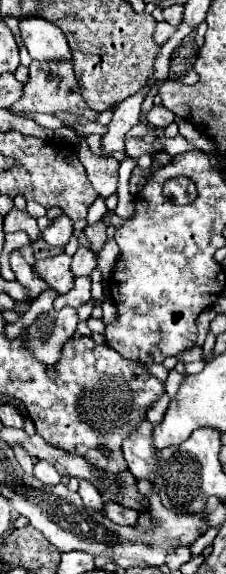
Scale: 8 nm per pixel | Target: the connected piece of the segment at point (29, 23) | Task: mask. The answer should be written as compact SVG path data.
M32 16L26 18L26 22L20 22L20 32L32 60L72 62L72 52L68 48L66 36L56 24Z

